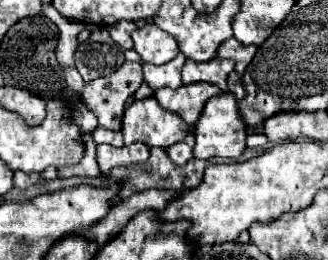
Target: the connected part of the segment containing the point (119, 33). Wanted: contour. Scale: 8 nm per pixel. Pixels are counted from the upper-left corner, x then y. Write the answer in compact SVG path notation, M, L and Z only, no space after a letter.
M116 22L114 26L110 26L108 28L108 32L110 32L110 36L112 36L112 40L116 40L116 44L120 44L122 48L132 48L134 44L132 44L132 30L136 28L136 24L134 22Z

